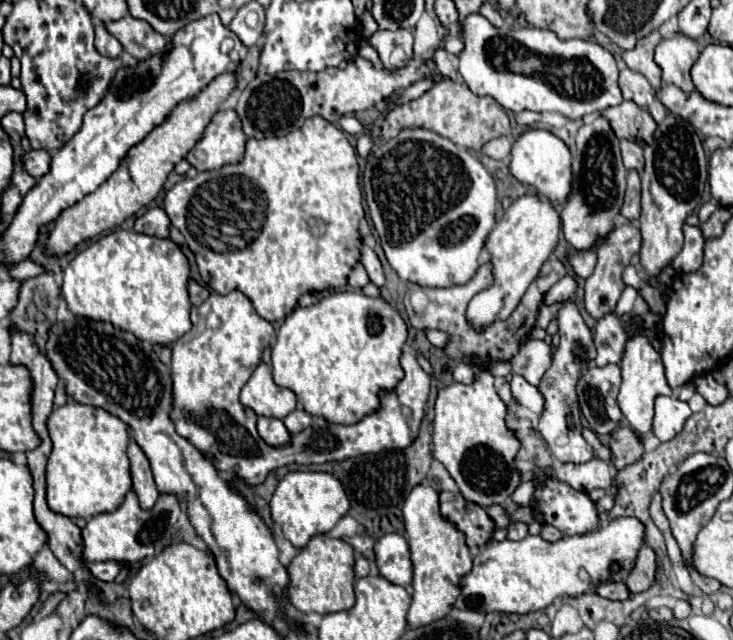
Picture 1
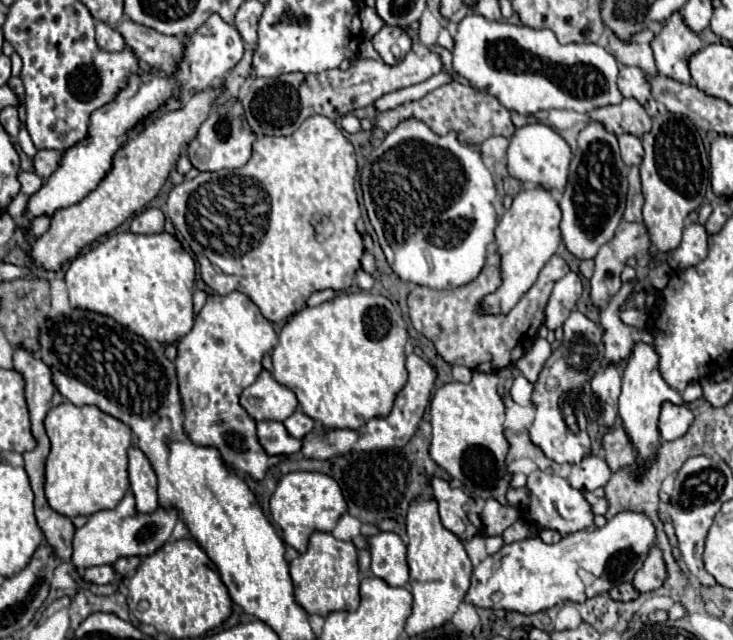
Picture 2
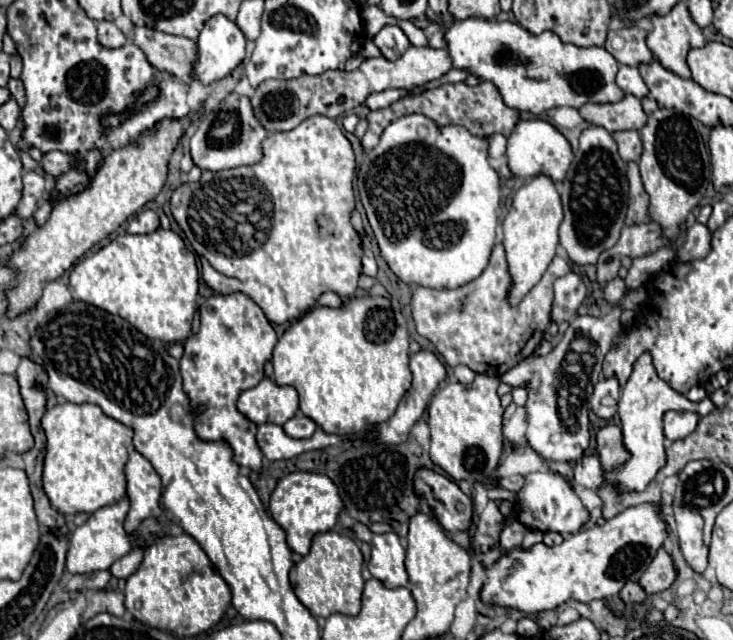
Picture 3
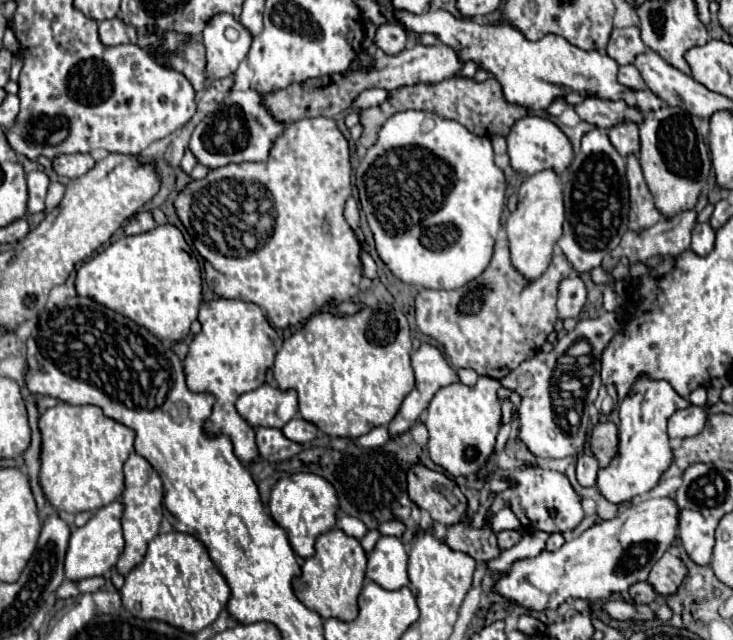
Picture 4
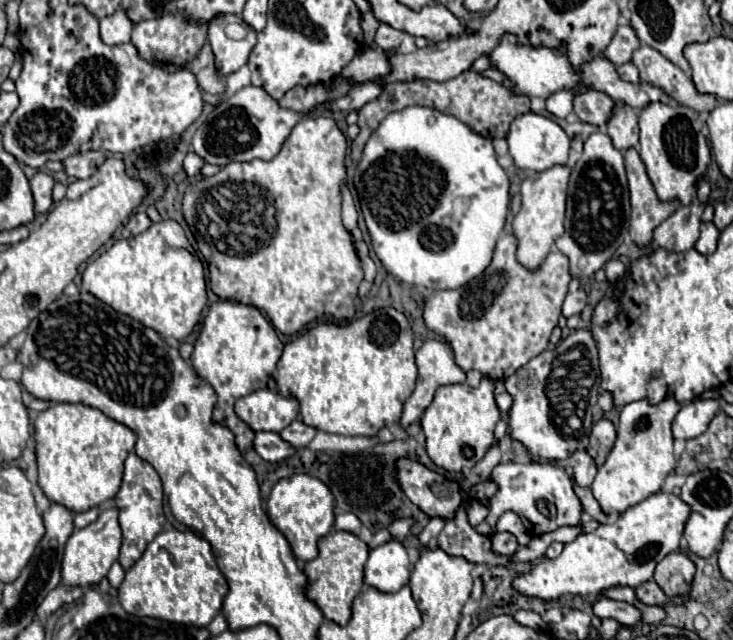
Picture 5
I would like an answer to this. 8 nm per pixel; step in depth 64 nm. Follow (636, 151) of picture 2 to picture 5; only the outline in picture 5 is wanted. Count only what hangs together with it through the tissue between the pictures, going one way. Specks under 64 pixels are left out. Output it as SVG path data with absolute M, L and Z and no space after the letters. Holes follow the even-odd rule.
M616 102L612 116L606 124L606 132L618 150L638 146L638 114L628 104Z

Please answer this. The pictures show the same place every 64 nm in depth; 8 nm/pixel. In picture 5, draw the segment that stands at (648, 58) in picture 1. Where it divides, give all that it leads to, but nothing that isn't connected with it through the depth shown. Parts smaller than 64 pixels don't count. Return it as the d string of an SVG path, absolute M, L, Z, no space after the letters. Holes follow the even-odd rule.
M620 26L612 42L604 48L602 56L610 60L614 66L620 66L624 62L630 62L630 56L638 46L640 46L640 40L636 38L636 32L630 26Z

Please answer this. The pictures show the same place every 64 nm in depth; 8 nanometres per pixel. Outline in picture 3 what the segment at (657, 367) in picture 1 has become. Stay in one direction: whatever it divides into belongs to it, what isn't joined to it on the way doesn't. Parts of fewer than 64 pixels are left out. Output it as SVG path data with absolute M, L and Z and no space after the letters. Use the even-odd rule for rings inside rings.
M642 354L640 360L634 364L634 372L628 378L628 384L622 390L622 396L618 400L618 414L622 420L622 436L624 436L624 448L630 452L630 458L620 464L618 468L604 472L604 486L612 486L618 494L624 492L642 492L648 488L648 484L656 478L658 470L666 464L666 436L662 428L664 414L668 410L714 410L714 402L710 398L704 398L702 402L690 402L680 392L672 390L664 380L658 378L656 370L652 368L650 356Z

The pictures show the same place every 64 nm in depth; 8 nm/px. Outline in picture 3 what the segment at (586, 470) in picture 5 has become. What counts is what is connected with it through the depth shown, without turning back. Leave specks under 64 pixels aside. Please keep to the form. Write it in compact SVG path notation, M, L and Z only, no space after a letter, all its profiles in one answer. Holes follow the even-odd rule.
M584 456L574 466L574 486L584 486L590 490L596 490L602 486L604 470L600 466L598 456Z

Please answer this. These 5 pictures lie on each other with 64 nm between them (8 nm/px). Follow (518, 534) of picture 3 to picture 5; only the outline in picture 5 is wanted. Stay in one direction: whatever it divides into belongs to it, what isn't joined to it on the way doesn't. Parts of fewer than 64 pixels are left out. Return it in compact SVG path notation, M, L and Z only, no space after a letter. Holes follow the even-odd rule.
M496 532L492 534L492 552L494 554L502 554L502 556L510 556L514 554L518 548L516 538L510 532Z

